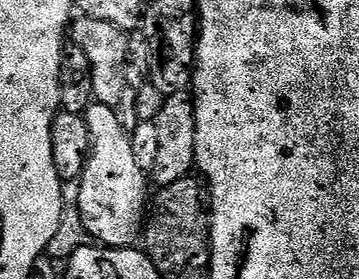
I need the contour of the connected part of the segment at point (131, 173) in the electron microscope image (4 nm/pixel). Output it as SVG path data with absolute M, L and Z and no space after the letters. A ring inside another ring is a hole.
M92 103L84 111L88 126L96 131L96 143L102 147L100 163L89 162L80 178L80 213L85 229L107 247L135 246L142 237L148 216L150 179L134 156L131 134L124 127L115 107Z

